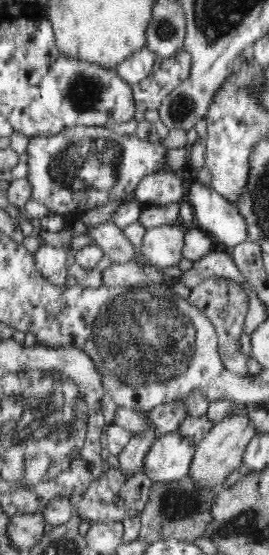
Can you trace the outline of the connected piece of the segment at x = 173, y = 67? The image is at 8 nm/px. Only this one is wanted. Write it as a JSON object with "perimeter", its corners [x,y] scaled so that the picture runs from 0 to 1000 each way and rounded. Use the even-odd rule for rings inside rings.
{"perimeter":[[[669,88],[639,105],[580,103],[565,128],[513,150],[487,153],[506,196],[513,195],[513,200],[532,200],[535,204],[550,196],[591,196],[602,180],[699,139],[706,126],[710,101],[684,88]]]}

